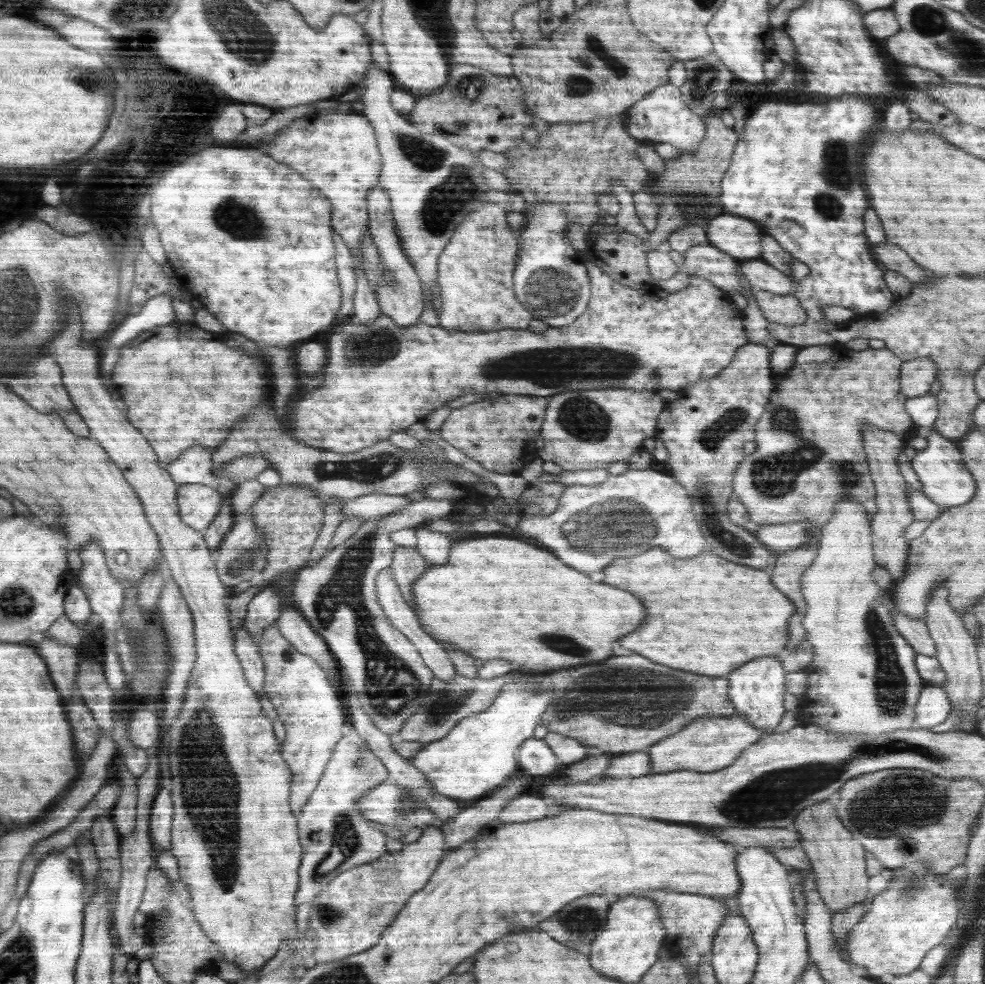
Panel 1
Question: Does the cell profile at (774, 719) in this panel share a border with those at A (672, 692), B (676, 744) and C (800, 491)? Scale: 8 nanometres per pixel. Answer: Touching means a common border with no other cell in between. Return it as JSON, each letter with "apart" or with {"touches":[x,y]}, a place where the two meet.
{"A":{"touches":[728,694]},"B":{"touches":[751,722]},"C":"apart"}

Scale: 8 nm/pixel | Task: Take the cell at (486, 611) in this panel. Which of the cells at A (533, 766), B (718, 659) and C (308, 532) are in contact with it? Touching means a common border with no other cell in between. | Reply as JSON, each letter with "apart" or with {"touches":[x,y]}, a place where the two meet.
{"A":"apart","B":{"touches":[640,602]},"C":"apart"}

